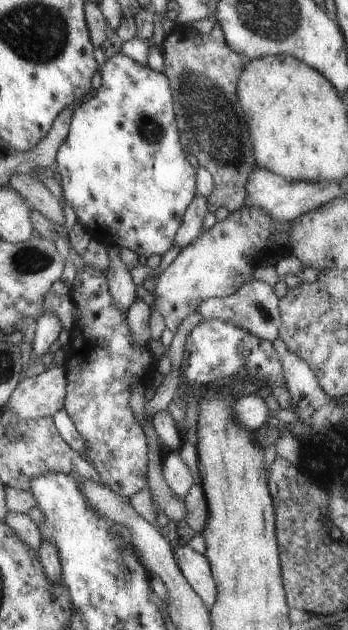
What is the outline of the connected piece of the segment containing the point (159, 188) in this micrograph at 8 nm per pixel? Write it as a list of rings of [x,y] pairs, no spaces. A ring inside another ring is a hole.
[[[113,49],[107,53],[105,64],[99,70],[99,79],[97,80],[95,93],[84,102],[79,102],[74,108],[66,139],[57,149],[55,155],[54,171],[60,178],[62,187],[62,196],[66,203],[72,207],[76,214],[76,219],[83,225],[83,228],[90,234],[91,239],[97,239],[103,245],[115,245],[119,249],[127,249],[134,252],[138,257],[142,256],[148,259],[150,256],[161,256],[173,246],[173,239],[177,229],[181,227],[181,221],[184,219],[186,208],[195,198],[195,168],[188,164],[188,159],[184,158],[184,152],[178,142],[178,132],[176,130],[176,120],[174,120],[174,104],[172,90],[169,88],[169,81],[163,73],[154,72],[149,67],[140,66],[130,58],[123,56]]]

